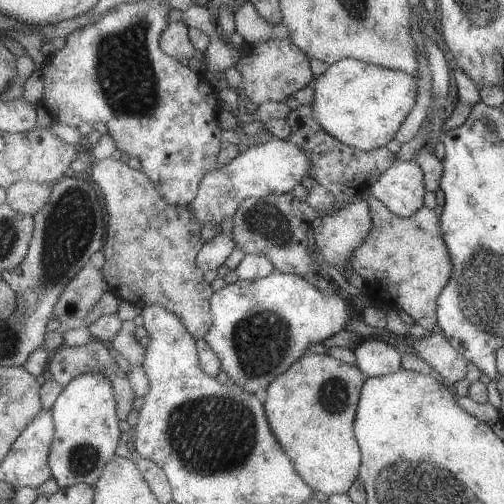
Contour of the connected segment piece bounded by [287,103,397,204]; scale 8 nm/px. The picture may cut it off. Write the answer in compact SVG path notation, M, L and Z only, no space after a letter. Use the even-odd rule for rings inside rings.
M309 103L297 107L287 119L292 127L292 134L288 140L308 153L312 163L311 176L319 185L325 186L339 203L349 204L356 199L370 197L374 183L396 162L397 155L387 146L373 151L361 151L342 144L317 124L311 105Z

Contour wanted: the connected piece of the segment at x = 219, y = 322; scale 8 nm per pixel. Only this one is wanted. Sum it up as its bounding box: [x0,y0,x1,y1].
[204,270,359,392]

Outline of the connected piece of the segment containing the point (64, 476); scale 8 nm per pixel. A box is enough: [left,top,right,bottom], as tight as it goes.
[50,373,121,488]

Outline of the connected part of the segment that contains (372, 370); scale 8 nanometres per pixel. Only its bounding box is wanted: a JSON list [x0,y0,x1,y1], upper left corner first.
[355,339,401,377]

